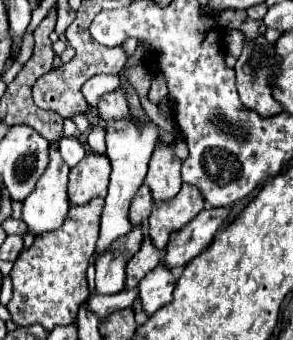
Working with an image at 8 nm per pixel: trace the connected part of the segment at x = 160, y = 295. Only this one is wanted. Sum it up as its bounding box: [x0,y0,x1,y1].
[138,265,176,315]

